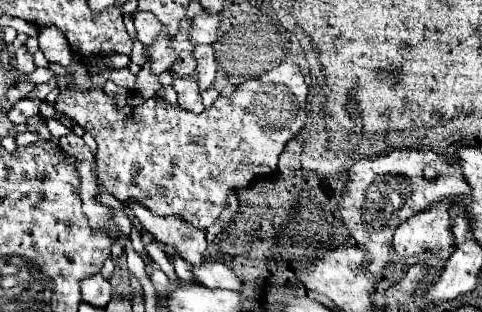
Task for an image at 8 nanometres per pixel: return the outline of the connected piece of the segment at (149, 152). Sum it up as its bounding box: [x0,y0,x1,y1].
[37,25,309,229]

